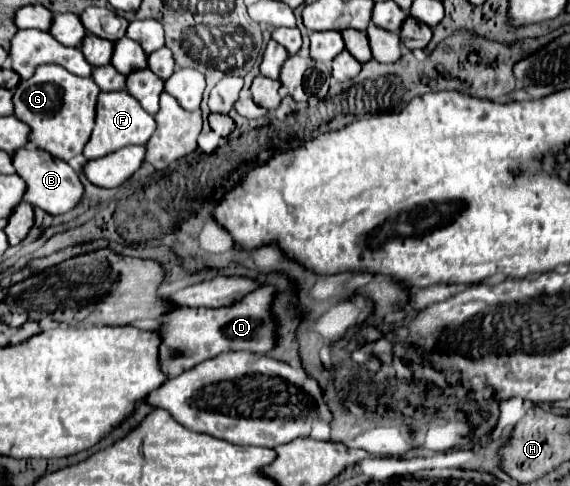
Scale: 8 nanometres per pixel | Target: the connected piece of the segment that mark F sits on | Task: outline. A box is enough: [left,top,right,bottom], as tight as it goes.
[84,91,156,161]

